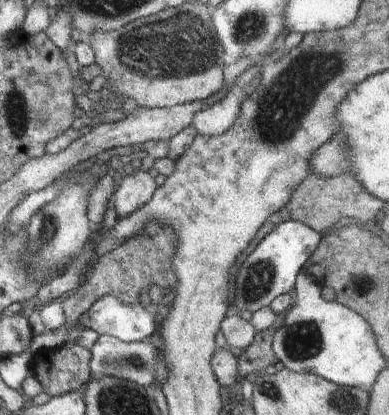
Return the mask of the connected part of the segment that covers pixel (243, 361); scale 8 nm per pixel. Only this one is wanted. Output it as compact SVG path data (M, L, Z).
M288 310L276 315L275 323L265 331L256 332L253 343L244 350L236 352L240 381L249 373L261 371L268 365L274 365L278 359L272 350L272 339L275 332L283 325Z

